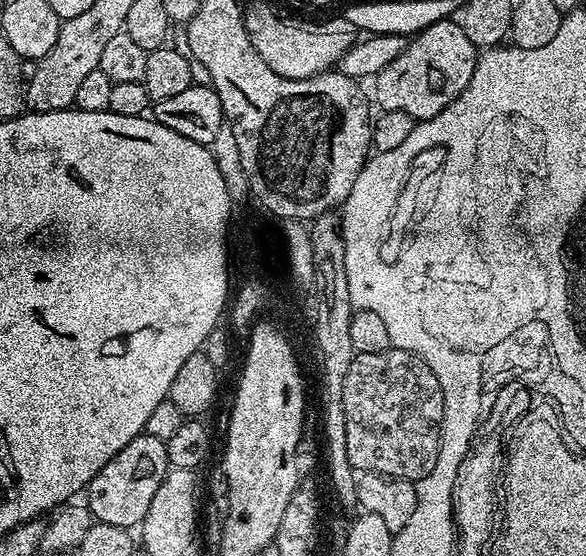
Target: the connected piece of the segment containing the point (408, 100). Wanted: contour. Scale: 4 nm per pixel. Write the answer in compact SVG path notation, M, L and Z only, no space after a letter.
M451 18L440 20L424 31L412 35L408 40L407 49L398 53L398 57L394 57L394 61L390 61L390 65L386 65L386 69L382 69L382 73L378 73L374 77L374 84L376 83L375 106L377 103L380 111L410 113L410 117L417 121L438 117L438 113L442 113L442 109L451 105L462 93L462 89L466 89L466 85L470 85L470 77L474 77L477 58L478 49L474 42L463 33L461 24Z

